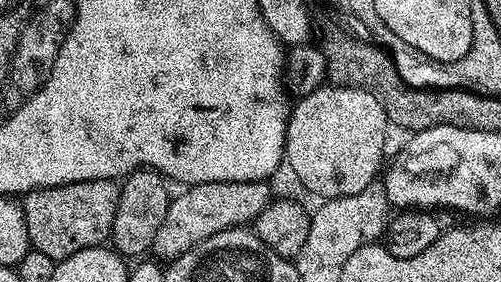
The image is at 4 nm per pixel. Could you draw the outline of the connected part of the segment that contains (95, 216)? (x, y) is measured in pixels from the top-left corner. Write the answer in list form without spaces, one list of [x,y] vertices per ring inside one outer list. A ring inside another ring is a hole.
[[[102,178],[60,186],[40,186],[22,195],[21,205],[31,249],[58,260],[85,248],[104,245],[111,237],[113,216],[117,216],[119,188],[118,181]]]

